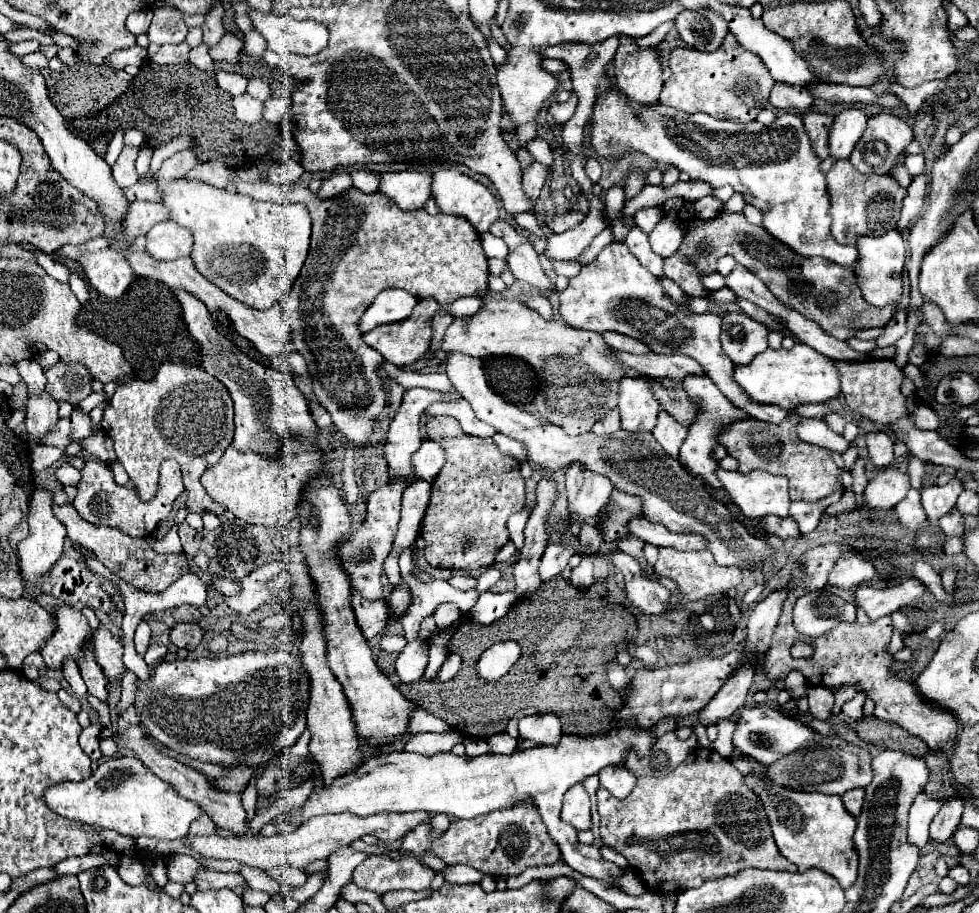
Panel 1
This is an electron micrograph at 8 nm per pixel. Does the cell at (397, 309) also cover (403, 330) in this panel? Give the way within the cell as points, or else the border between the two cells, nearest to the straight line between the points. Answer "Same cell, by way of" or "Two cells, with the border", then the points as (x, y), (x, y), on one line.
Two cells, with the border (363, 334), (376, 327), (388, 325), (392, 321), (398, 322), (406, 319), (406, 317), (413, 313), (415, 304), (418, 304), (419, 300)

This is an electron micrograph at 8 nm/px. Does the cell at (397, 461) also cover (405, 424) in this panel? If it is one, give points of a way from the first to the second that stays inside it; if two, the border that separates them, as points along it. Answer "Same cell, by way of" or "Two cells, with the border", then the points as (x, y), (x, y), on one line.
Same cell, by way of (404, 443)

